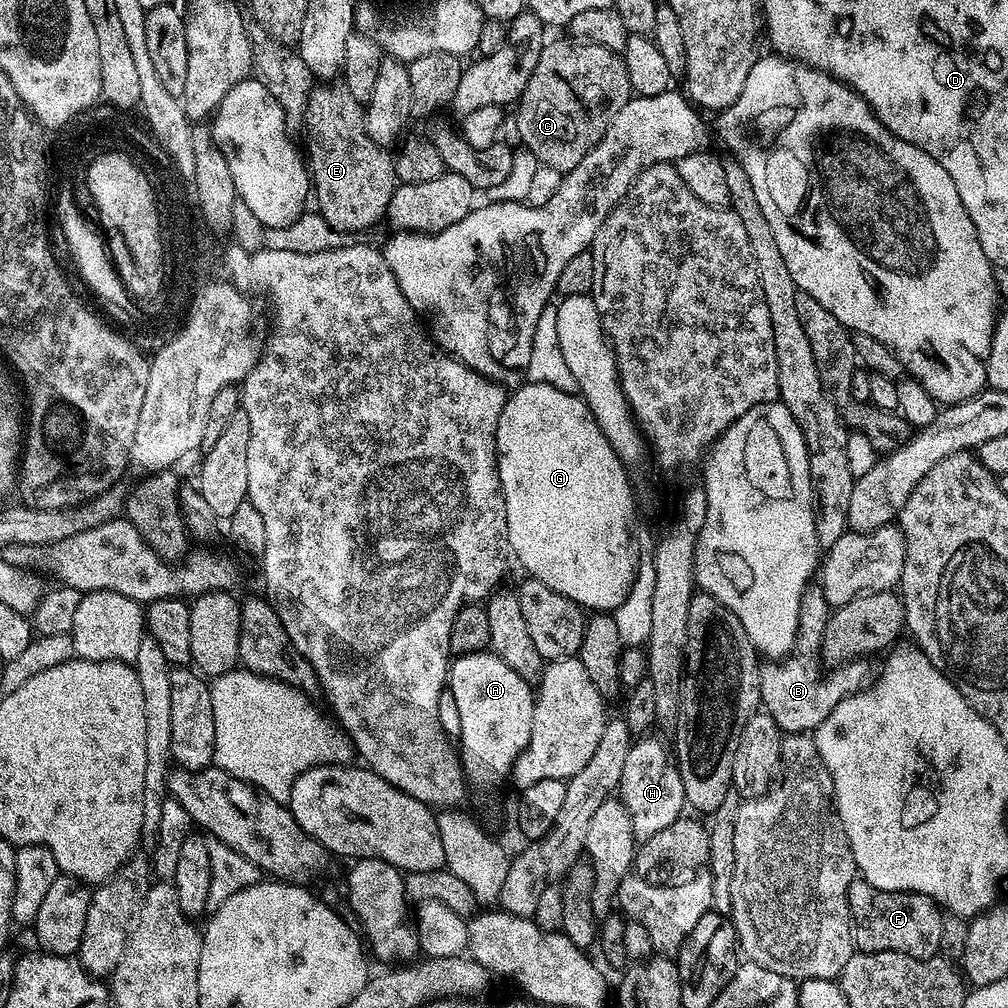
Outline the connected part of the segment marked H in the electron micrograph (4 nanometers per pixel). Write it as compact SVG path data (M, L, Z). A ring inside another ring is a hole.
M654 734L635 739L629 748L617 787L618 798L626 807L632 822L635 841L646 841L670 823L681 819L685 811L685 790L672 757L671 749Z

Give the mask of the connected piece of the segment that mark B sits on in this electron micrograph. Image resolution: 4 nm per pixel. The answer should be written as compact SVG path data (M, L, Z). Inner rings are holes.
M809 583L800 603L796 645L779 662L765 663L760 669L760 702L781 733L811 733L828 717L830 710L838 706L838 702L867 688L874 679L874 668L872 672L869 661L864 658L833 667L825 676L820 673L820 635L826 630L829 615L830 609L819 583Z

